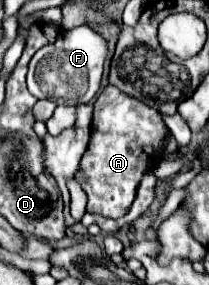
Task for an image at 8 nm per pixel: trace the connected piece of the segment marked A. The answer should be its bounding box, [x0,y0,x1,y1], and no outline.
[81,85,167,219]

